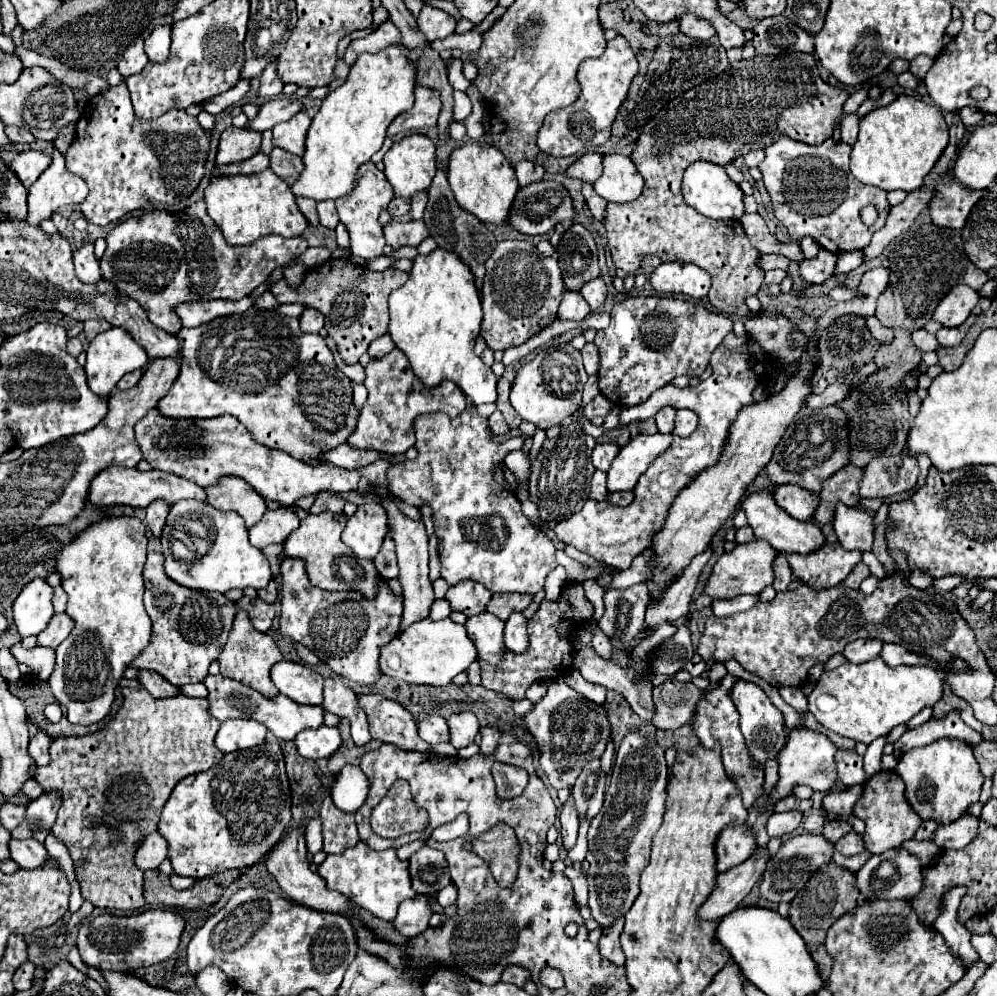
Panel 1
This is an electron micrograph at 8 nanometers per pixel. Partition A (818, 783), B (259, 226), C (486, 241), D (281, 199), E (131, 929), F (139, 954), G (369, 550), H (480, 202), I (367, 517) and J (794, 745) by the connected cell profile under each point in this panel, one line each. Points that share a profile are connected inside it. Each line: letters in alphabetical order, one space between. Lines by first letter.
A J
B D
C
E F
G I
H

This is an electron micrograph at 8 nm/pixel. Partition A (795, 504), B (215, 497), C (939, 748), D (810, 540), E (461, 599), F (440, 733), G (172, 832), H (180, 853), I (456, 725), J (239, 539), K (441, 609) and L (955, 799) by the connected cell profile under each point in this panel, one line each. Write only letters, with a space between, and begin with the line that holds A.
A
B
C L
D
E
F
G H
I
J
K

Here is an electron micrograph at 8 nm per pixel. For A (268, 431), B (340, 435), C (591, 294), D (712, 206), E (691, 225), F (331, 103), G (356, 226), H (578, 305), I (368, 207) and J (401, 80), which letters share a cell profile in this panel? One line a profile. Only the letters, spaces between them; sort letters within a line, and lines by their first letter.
A B
C
D
E
F J
G I
H

